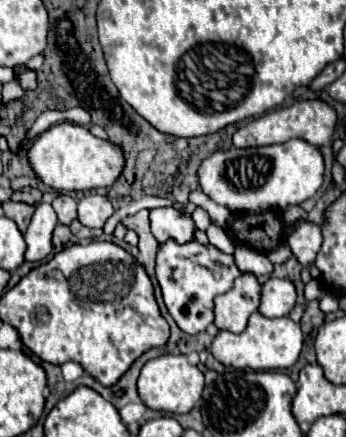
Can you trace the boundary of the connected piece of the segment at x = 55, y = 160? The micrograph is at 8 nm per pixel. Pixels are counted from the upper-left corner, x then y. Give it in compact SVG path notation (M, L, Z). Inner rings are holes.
M74 122L54 124L46 132L36 136L36 140L26 150L24 158L32 166L34 174L46 186L54 190L66 190L66 192L112 186L124 168L122 148L114 146L112 142L92 136L84 126L74 124Z

